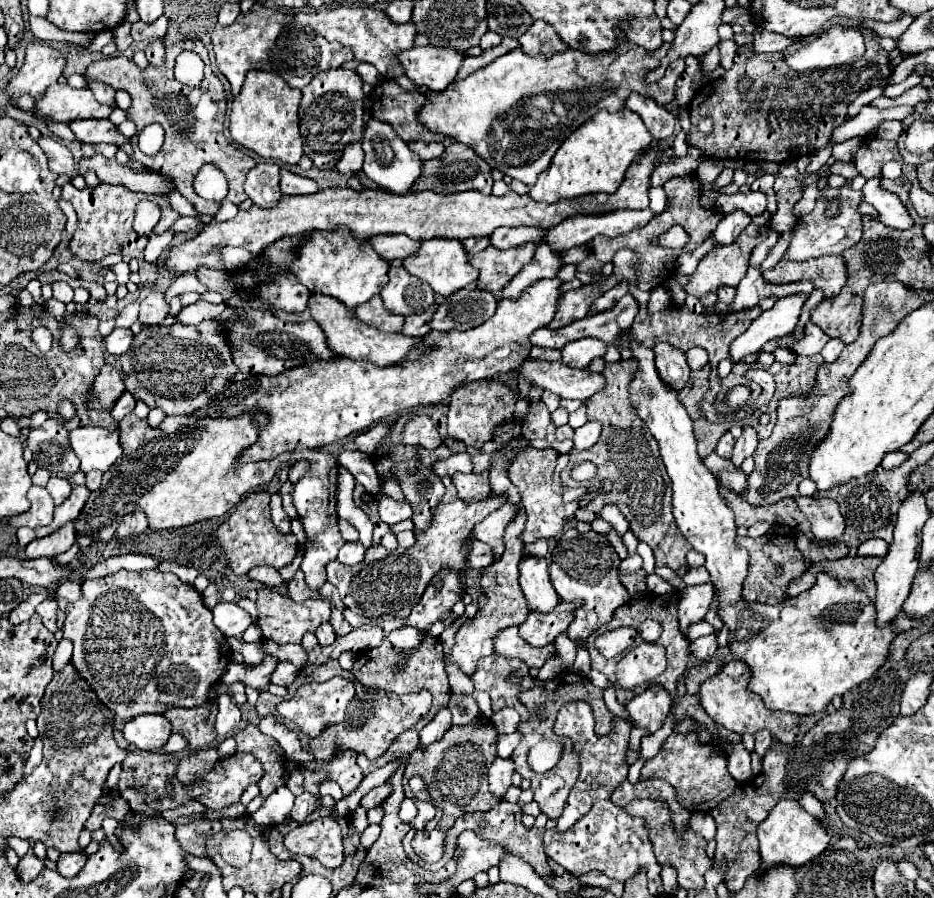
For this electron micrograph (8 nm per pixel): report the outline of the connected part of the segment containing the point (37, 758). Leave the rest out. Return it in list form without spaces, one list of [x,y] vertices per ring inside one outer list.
[[[38,737],[34,740],[34,745],[30,751],[29,757],[27,761],[25,761],[25,765],[23,767],[23,777],[30,775],[33,769],[39,765],[43,757],[42,750],[43,742],[41,741],[41,738]]]

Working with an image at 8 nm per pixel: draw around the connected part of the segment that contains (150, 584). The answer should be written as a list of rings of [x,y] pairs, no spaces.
[[[119,571],[103,579],[87,579],[81,599],[67,605],[65,637],[73,641],[73,665],[89,679],[97,697],[129,721],[143,713],[165,713],[177,705],[197,707],[209,699],[209,689],[223,677],[229,665],[231,647],[227,637],[213,625],[211,611],[203,605],[193,585],[163,571]]]

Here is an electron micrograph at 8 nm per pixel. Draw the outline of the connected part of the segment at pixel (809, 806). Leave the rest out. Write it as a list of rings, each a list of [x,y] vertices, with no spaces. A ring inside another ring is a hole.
[[[805,791],[805,793],[799,797],[799,803],[801,803],[801,805],[803,805],[811,815],[819,817],[819,819],[823,821],[823,825],[825,825],[825,811],[823,811],[823,803],[821,803],[813,793]]]

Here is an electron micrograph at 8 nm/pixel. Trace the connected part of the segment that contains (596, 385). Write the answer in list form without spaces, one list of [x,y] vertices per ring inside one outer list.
[[[527,359],[523,367],[519,367],[515,373],[515,379],[519,375],[525,375],[533,385],[543,387],[561,399],[589,399],[597,391],[605,389],[605,377],[599,373],[593,373],[589,369],[573,369],[563,361],[555,363],[533,363]]]

